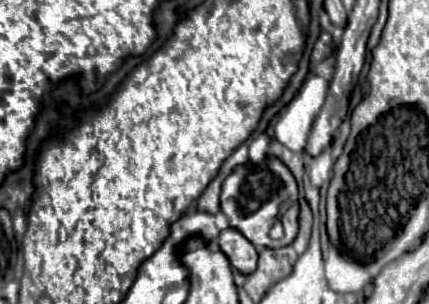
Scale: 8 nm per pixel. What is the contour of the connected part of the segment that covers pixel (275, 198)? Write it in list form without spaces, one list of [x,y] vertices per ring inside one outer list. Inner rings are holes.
[[[266,157],[262,163],[244,163],[238,165],[222,185],[222,195],[220,195],[220,209],[226,213],[230,225],[238,229],[250,243],[270,247],[270,249],[280,249],[286,247],[294,241],[296,233],[286,233],[290,237],[284,237],[280,241],[270,239],[270,229],[280,213],[280,207],[288,199],[298,199],[298,183],[294,175],[288,171],[288,167],[276,159],[276,157]]]

